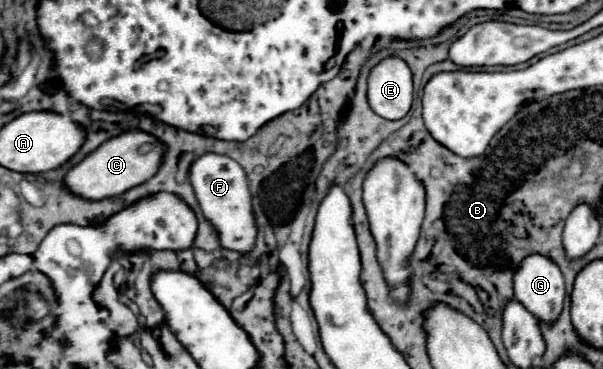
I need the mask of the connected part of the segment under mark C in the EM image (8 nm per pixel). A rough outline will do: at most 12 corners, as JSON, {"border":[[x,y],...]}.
{"border":[[128,130],[76,164],[64,184],[86,200],[156,174],[164,142]]}

